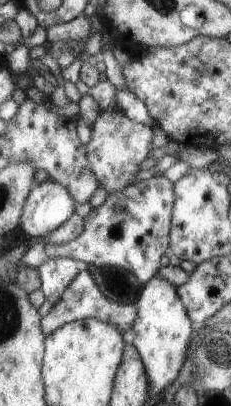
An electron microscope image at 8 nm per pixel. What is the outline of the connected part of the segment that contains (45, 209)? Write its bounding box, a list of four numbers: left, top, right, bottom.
[20,180,74,239]

